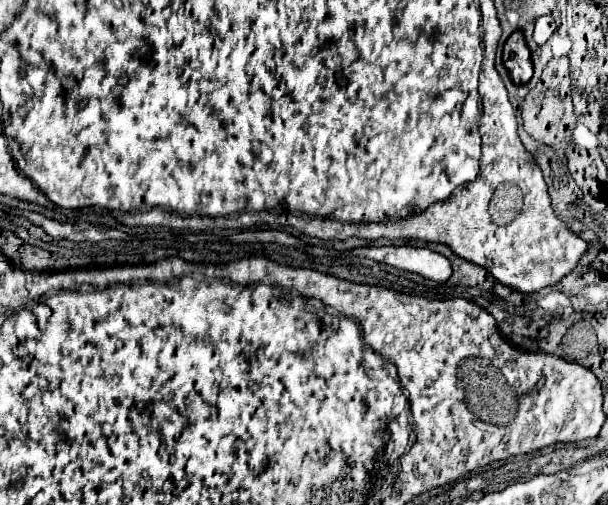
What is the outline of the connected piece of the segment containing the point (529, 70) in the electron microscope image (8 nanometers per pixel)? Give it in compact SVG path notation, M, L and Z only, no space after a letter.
M509 64L509 68L513 70L511 76L515 76L515 84L525 84L529 82L529 78L533 76L533 64Z

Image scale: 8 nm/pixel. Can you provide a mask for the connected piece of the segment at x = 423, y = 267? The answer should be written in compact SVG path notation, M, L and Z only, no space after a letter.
M369 246L367 258L379 260L381 264L393 266L397 270L419 274L425 280L433 280L439 284L451 276L449 260L431 250L417 250L411 246L405 246L405 248L395 248L395 246L373 248L373 246Z

